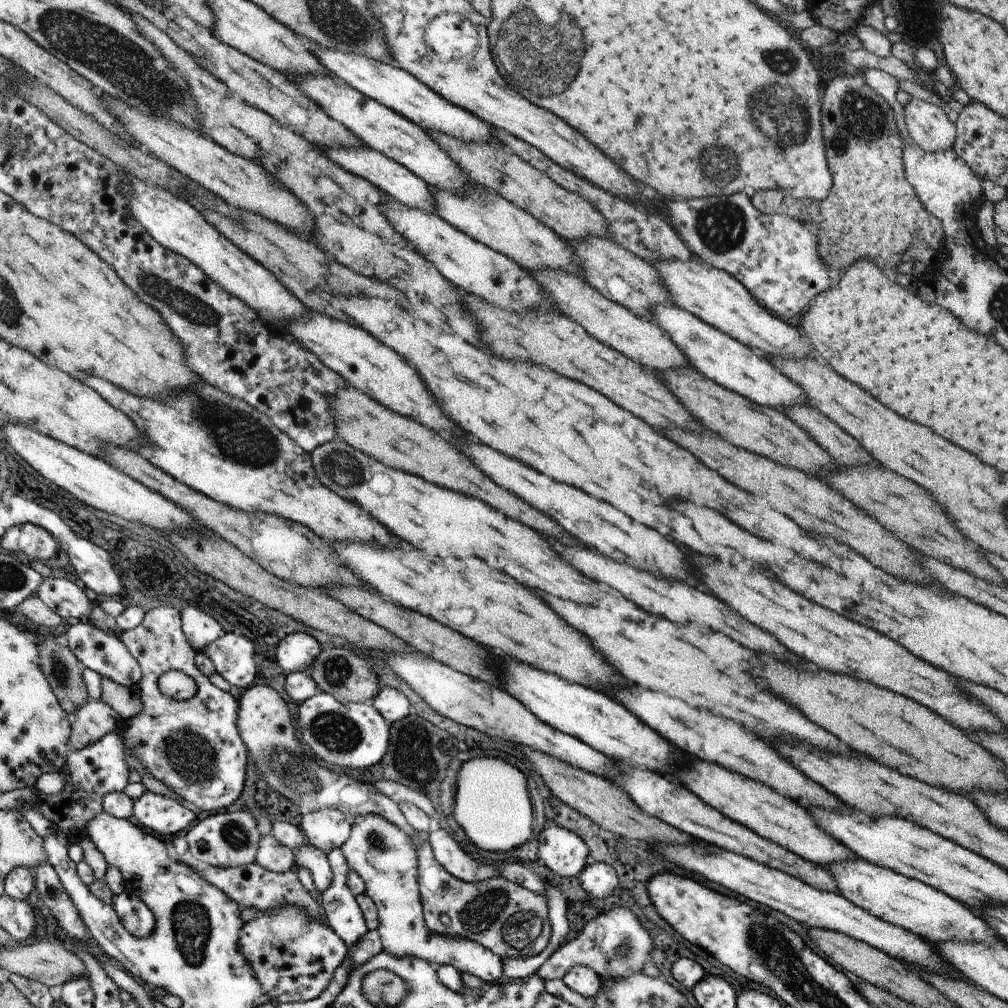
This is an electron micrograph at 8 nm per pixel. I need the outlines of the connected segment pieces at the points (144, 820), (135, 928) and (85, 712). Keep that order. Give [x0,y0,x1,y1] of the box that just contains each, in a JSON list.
[[132,791,197,836],[112,891,156,938],[71,702,123,751]]

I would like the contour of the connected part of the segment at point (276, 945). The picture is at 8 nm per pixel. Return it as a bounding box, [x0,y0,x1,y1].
[237,905,350,1004]

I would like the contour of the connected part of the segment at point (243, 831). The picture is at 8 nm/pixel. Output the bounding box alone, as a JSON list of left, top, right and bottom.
[185,811,261,867]

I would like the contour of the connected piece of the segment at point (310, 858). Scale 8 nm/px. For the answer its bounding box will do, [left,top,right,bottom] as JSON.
[293,843,333,895]

